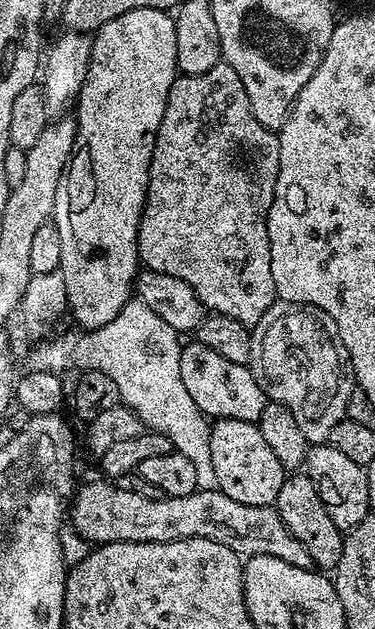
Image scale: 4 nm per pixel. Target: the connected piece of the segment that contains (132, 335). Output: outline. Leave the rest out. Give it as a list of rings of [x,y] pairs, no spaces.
[[[138,297],[128,301],[109,325],[92,331],[74,330],[60,339],[36,342],[30,370],[64,373],[70,367],[79,367],[105,373],[117,385],[120,400],[143,422],[144,428],[157,429],[158,434],[169,437],[174,450],[189,457],[197,473],[198,490],[216,490],[217,473],[213,473],[213,457],[209,457],[211,429],[181,381],[180,332],[167,325]]]

